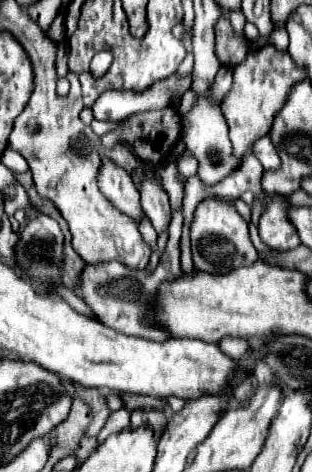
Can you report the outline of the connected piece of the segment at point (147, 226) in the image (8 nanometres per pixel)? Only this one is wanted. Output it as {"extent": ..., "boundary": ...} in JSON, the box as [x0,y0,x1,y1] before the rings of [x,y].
{"extent":[140,218,158,252],"boundary":[[[144,218],[144,226],[140,226],[140,234],[142,234],[142,238],[144,238],[144,242],[152,248],[152,252],[156,250],[156,238],[158,238],[158,234],[156,234],[156,230],[152,228],[152,224],[148,222],[148,218]]]}

